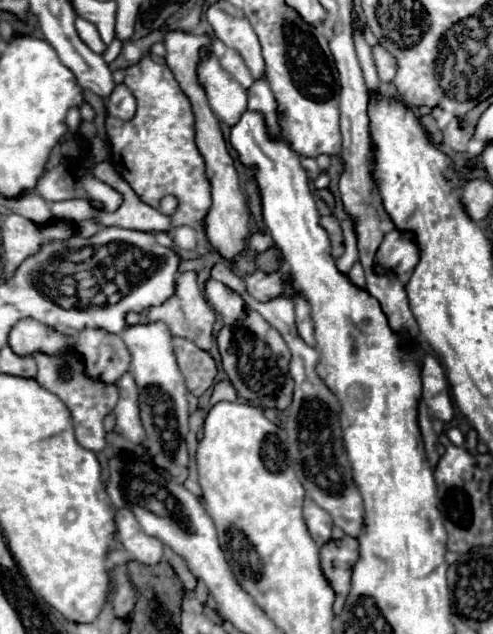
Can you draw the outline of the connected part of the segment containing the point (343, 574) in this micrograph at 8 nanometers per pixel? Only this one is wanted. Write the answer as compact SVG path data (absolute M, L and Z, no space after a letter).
M349 535L337 541L335 539L327 541L319 551L321 571L329 581L331 589L335 591L333 611L337 617L351 589L351 573L353 573L353 565L357 563L357 553L359 553L359 543Z

